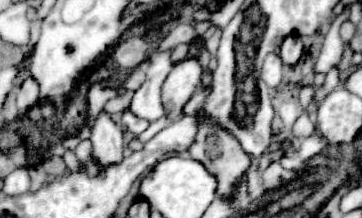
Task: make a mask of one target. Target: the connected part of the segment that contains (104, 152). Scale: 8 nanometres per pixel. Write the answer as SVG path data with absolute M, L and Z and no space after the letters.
M105 113L99 115L99 119L93 123L89 139L93 145L91 157L97 161L99 167L105 169L123 159L123 151L125 151L123 133L121 133L119 125L115 121L111 121L109 115L105 115Z

